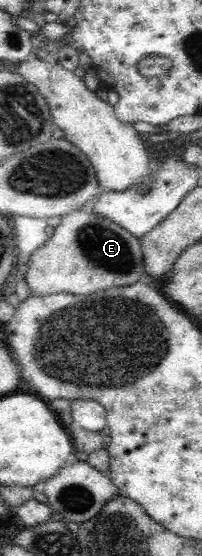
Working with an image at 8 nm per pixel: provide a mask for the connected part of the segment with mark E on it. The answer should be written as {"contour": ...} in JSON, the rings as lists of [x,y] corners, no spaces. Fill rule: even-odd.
{"contour":[[[90,202],[62,217],[49,241],[29,257],[22,276],[33,296],[87,296],[137,283],[145,273],[143,255],[140,241],[117,224],[95,216]]]}

